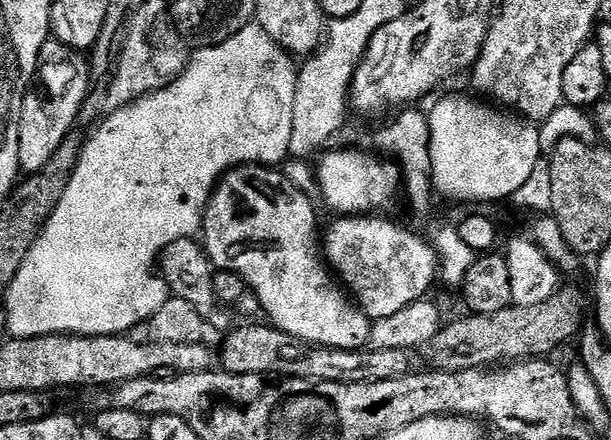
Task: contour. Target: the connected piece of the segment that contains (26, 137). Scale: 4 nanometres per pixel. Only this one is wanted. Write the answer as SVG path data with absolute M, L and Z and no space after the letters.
M49 41L40 50L40 66L36 78L22 105L22 121L18 129L18 161L21 172L33 175L58 153L62 141L73 134L76 118L81 118L84 102L88 100L88 63L83 54Z

